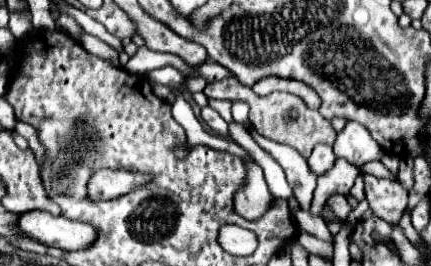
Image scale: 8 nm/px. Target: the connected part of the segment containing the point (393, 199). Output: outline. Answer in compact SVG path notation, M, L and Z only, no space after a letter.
M365 174L363 182L371 212L389 224L397 224L407 208L407 190L401 186L401 182L371 174Z

